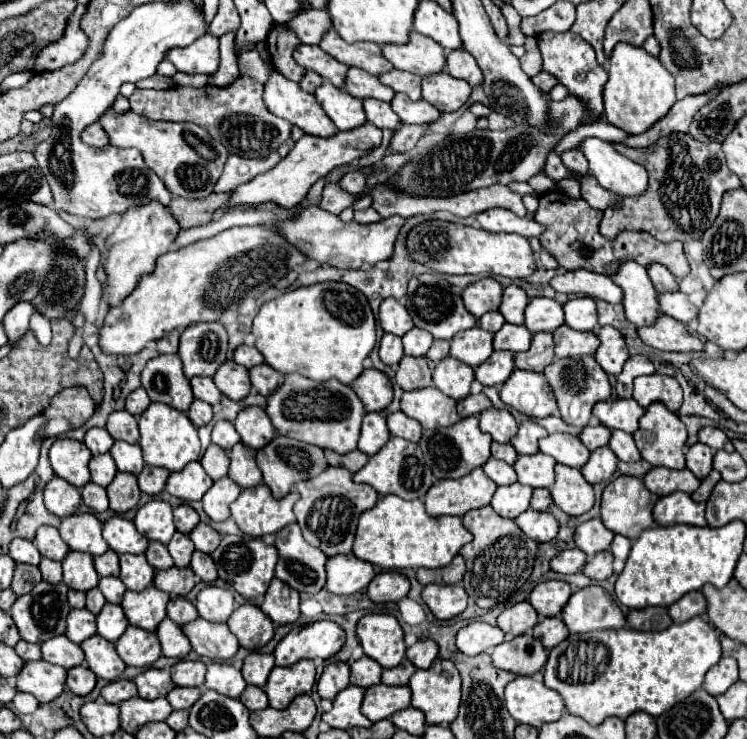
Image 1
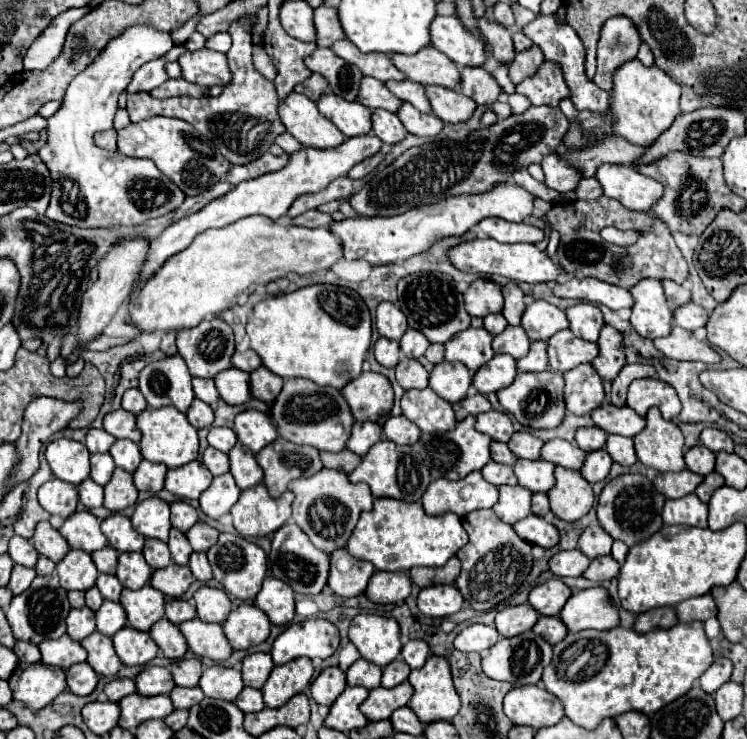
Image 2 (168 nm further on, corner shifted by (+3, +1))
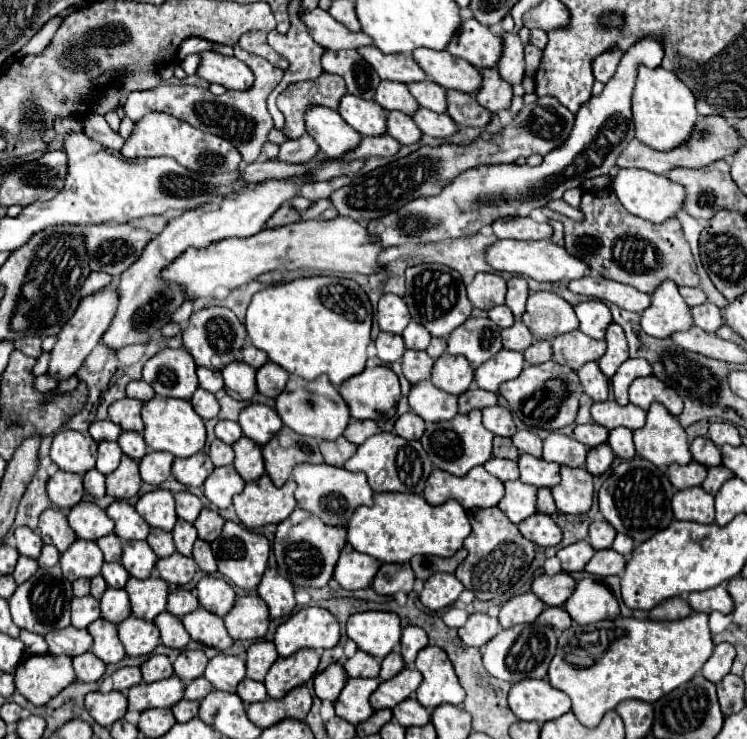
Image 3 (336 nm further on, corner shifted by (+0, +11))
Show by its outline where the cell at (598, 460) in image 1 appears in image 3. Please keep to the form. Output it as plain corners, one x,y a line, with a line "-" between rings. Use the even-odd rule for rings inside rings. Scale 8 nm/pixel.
601,444
601,446
595,446
587,452
587,464
585,468
593,474
593,476
601,476
605,474
609,468
611,468
611,462
613,462
615,454
611,452
611,448
607,444

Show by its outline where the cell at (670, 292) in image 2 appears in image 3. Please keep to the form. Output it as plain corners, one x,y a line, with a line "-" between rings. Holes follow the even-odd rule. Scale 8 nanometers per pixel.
697,286
697,288
679,288
679,292
681,292
681,296
685,298
685,302
693,308
693,306
699,306
699,304
703,304
705,300
707,300
707,296
705,296
705,292

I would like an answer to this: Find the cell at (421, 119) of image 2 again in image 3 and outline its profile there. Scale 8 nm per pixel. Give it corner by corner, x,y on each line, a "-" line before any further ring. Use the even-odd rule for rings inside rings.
419,108
417,114
413,116
413,120
423,134
433,136
433,138
449,138
449,136
457,134
457,130
459,130
459,126
451,120
451,116
437,114
427,108

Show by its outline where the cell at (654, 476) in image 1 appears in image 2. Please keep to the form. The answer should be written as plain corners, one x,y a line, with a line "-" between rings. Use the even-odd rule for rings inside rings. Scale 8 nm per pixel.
682,470
676,474
674,472
660,472
652,480
656,490
660,490
660,494
664,494
666,498
682,498
686,494
692,494
700,482
702,482
702,476
694,474
690,470

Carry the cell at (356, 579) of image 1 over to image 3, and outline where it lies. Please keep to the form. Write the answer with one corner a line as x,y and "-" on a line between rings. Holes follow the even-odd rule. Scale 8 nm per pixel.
347,544
341,552
341,556
339,556
333,578
345,590
369,588
371,580
375,578
377,570
379,570
379,566
381,566
379,560
375,560
367,554
361,554
361,552
353,550
351,544

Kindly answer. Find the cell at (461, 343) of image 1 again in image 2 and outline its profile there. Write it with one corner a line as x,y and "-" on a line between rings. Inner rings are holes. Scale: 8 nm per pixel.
468,328
446,342
444,358
450,362
462,362
470,372
476,372
492,356
492,334
484,328

